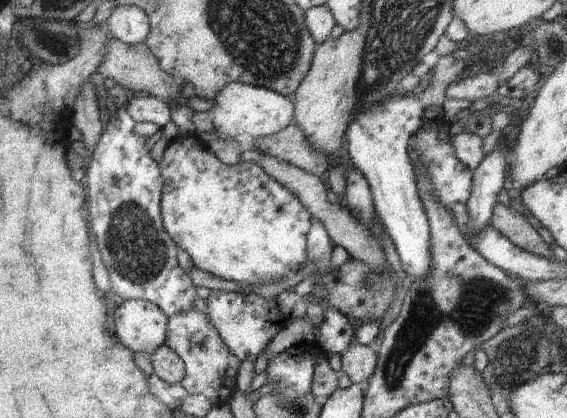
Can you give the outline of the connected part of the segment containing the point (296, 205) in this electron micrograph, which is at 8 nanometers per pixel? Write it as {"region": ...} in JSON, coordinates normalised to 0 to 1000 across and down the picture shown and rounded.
{"region":[[[346,318],[332,328],[316,323],[305,340],[300,340],[280,395],[286,400],[289,426],[293,428],[287,469],[287,510],[293,550],[303,562],[303,569],[307,569],[307,577],[314,581],[319,596],[335,605],[339,622],[351,644],[381,658],[381,663],[392,663],[399,672],[427,677],[427,682],[480,682],[480,677],[499,677],[504,667],[511,667],[526,648],[533,646],[534,636],[547,629],[547,620],[543,617],[543,562],[550,553],[556,519],[543,502],[543,495],[536,490],[533,476],[519,457],[501,445],[497,435],[469,414],[464,395],[430,385],[414,395],[390,385],[374,366],[372,356],[367,356],[365,344]]]}

